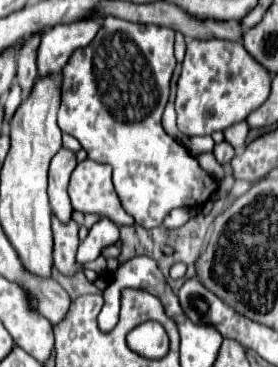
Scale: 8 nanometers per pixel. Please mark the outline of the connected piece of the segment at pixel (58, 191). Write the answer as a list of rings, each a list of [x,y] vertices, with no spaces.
[[[66,148],[58,150],[54,160],[50,162],[48,196],[50,196],[50,206],[54,214],[62,222],[68,222],[72,218],[72,204],[68,198],[68,180],[74,168],[76,168],[76,154]]]

